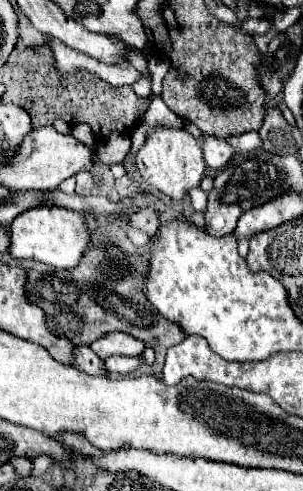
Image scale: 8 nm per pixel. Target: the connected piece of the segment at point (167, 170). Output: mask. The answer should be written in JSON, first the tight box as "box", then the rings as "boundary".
{"box":[136,129,206,201],"boundary":[[[154,129],[146,143],[136,155],[138,171],[146,185],[160,189],[174,201],[182,201],[190,189],[200,187],[200,181],[206,175],[206,163],[202,159],[202,149],[184,129]]]}

